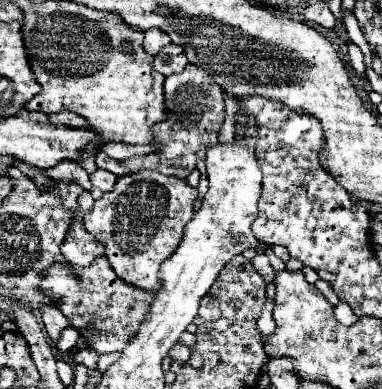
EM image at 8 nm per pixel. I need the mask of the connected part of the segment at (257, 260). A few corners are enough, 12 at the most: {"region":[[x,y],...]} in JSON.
{"region":[[257,254],[251,260],[253,268],[273,282],[275,272],[265,254]]}

